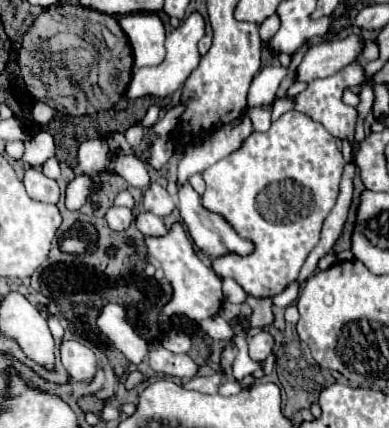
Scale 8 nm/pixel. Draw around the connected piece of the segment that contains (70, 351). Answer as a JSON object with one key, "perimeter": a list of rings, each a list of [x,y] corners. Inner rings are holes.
{"perimeter":[[[63,340],[59,344],[59,352],[61,352],[61,362],[63,362],[65,370],[73,378],[77,378],[79,382],[85,382],[87,378],[95,376],[95,372],[97,372],[97,358],[81,342],[77,342],[77,340]]]}

